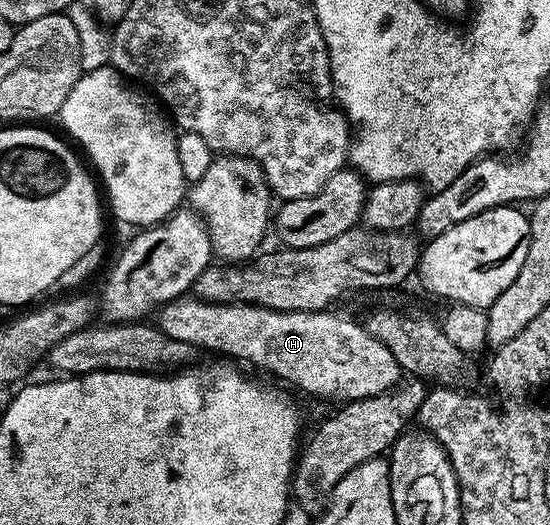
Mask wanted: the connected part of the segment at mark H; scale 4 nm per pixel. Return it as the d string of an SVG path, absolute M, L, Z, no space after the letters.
M184 295L178 297L176 301L168 301L167 304L159 306L157 310L157 327L165 334L166 337L177 339L181 343L189 343L194 345L196 350L212 349L215 353L228 353L236 362L248 361L251 365L256 365L259 369L268 369L271 373L276 373L279 377L284 377L287 381L292 381L299 389L304 389L307 393L313 393L317 397L332 397L336 403L346 403L355 400L363 400L366 397L381 395L383 392L395 388L401 381L401 370L397 359L393 357L393 351L389 351L389 347L385 347L385 343L381 343L368 331L362 324L359 325L355 321L350 321L347 317L342 317L339 313L331 313L332 311L316 311L314 313L302 313L301 311L277 311L276 309L266 309L260 305L218 305L217 303L209 303L201 301L194 295Z

